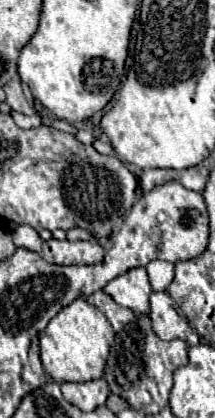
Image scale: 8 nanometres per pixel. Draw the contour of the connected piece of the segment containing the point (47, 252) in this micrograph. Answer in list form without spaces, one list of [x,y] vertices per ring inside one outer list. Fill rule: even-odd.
[[[96,238],[92,240],[46,240],[42,244],[42,258],[52,264],[98,264],[104,250]]]

